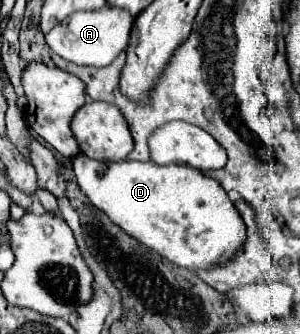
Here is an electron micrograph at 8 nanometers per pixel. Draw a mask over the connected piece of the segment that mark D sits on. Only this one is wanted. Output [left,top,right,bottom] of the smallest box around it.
[71,155,245,271]

